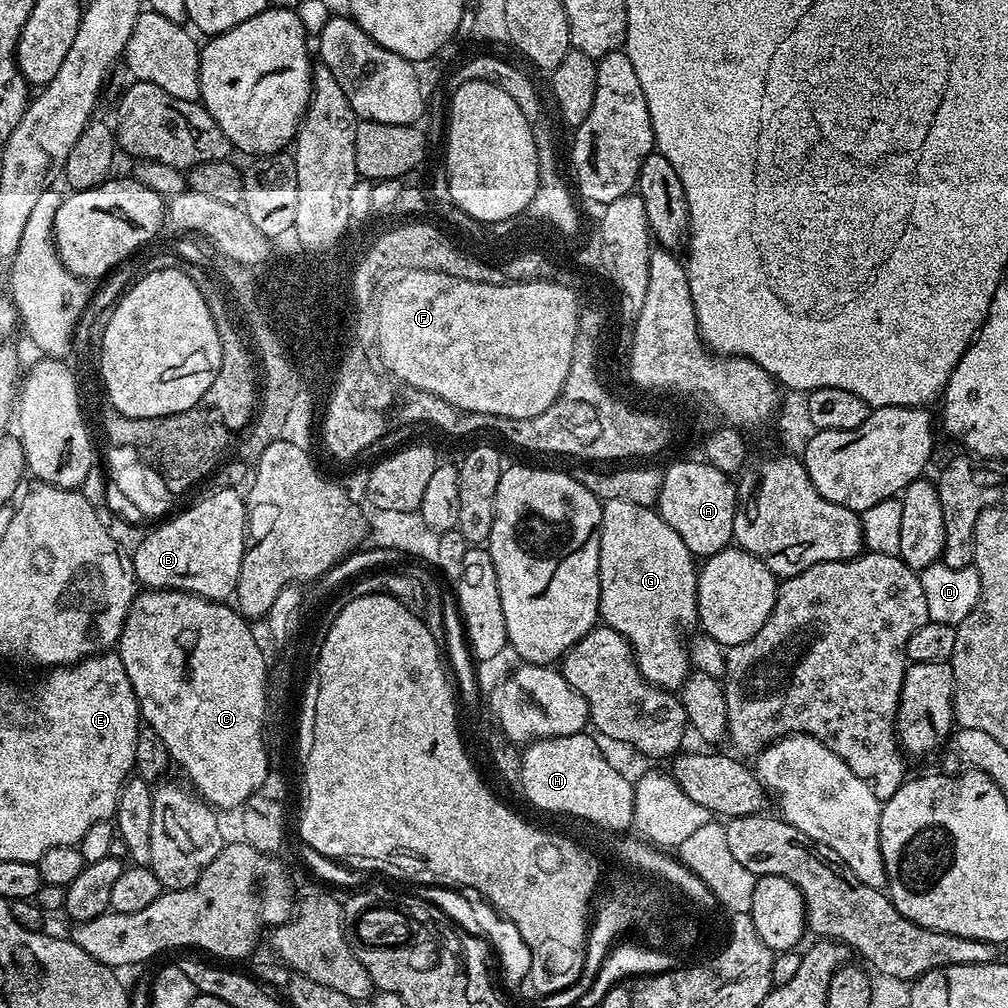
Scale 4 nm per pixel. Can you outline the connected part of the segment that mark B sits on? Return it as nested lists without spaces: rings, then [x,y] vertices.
[[[220,488],[170,519],[157,523],[160,525],[152,528],[136,552],[131,553],[137,581],[148,590],[173,588],[207,600],[227,601],[235,593],[246,547],[245,497],[232,488]]]

